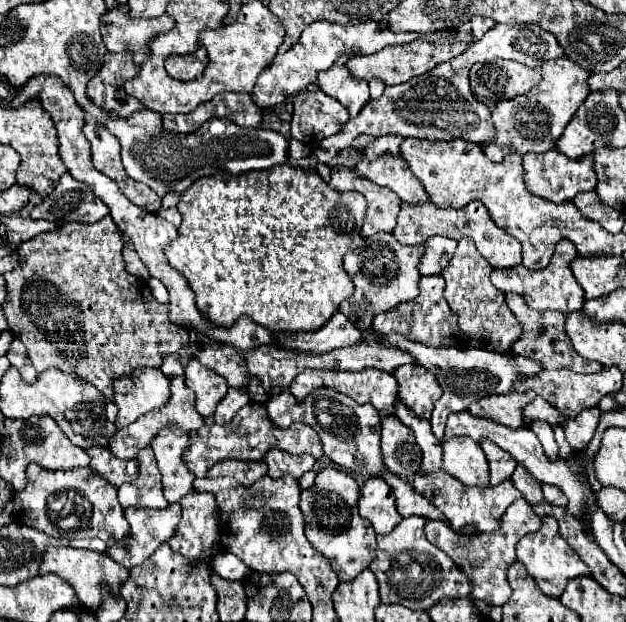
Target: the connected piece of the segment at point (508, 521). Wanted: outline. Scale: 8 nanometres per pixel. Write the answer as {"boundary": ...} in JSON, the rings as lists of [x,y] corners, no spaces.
{"boundary":[[[520,498],[518,502],[514,502],[514,506],[510,506],[510,510],[506,510],[506,514],[502,516],[502,530],[498,534],[478,534],[478,536],[462,536],[462,534],[454,534],[454,530],[450,530],[450,526],[446,526],[446,522],[440,520],[432,520],[426,524],[426,538],[438,546],[440,550],[444,550],[458,568],[462,568],[468,578],[474,582],[474,590],[472,590],[472,598],[484,600],[490,606],[502,606],[504,602],[508,602],[512,590],[508,584],[508,568],[516,562],[516,554],[514,554],[514,546],[518,544],[518,540],[528,534],[528,532],[536,532],[542,526],[542,518],[538,518],[532,512],[532,506]]]}

